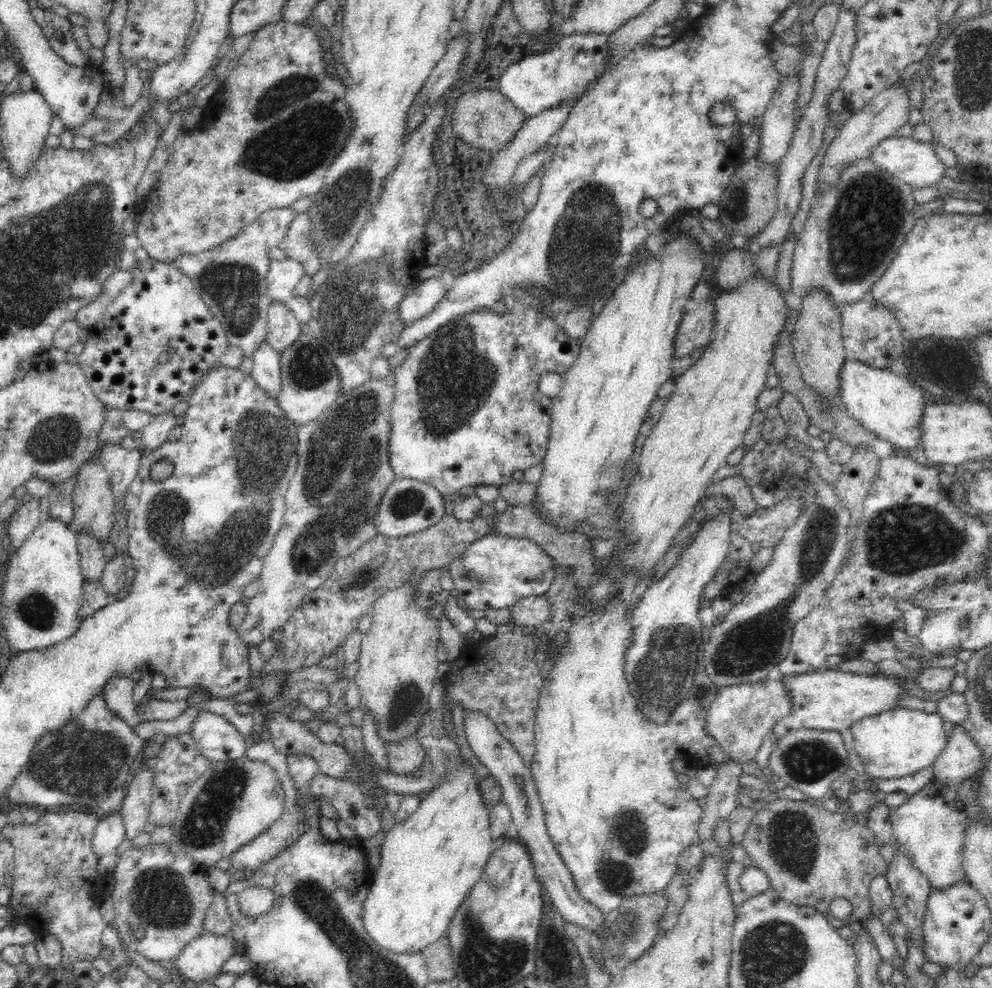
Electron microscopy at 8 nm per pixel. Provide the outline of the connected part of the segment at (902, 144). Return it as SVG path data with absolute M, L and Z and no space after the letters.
M894 135L886 138L886 140L880 140L878 146L870 150L867 159L871 160L880 170L885 170L912 188L934 186L947 174L947 166L936 157L930 144L914 142L910 137L896 137Z

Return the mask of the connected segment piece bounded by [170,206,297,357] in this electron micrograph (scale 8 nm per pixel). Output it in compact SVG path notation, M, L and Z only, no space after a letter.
M292 206L263 212L236 236L212 250L186 254L170 261L192 279L196 291L210 312L222 323L228 342L240 346L244 356L250 357L256 345L265 339L266 312L271 303L266 279L271 262L268 251L278 247L296 214Z

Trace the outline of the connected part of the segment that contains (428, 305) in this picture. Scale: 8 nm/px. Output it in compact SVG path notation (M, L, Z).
M442 277L420 281L412 294L406 294L397 302L399 324L404 329L420 318L426 318L436 308L436 304L444 298L448 288L442 285Z

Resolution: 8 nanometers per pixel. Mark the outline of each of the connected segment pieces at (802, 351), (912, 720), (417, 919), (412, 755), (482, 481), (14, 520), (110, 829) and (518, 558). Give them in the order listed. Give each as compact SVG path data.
M810 288L803 294L791 335L795 359L802 379L808 385L812 385L820 395L824 395L824 399L838 398L839 380L837 378L841 364L846 358L841 335L841 312L836 307L834 299L830 297L830 293L820 288Z
M901 707L861 718L852 724L851 731L854 751L864 766L864 773L882 780L902 778L934 764L948 742L938 714Z
M465 763L462 767L454 768L451 774L444 778L444 782L436 784L428 794L428 798L424 798L420 802L420 806L403 821L396 821L392 828L386 832L385 841L380 847L380 861L379 867L376 868L372 878L370 880L369 889L367 895L365 896L363 905L361 906L361 923L364 930L368 933L368 936L372 938L373 942L377 944L380 948L384 950L391 950L396 954L416 954L416 952L422 952L429 944L436 942L439 938L446 935L450 922L458 908L466 896L470 894L472 888L483 873L483 868L486 866L488 859L490 858L492 848L492 837L489 829L489 809L483 805L481 801L479 790L476 781L472 779L472 774L474 770L471 766Z
M406 738L396 744L386 744L390 770L396 775L414 774L422 767L425 758L424 747L418 739Z
M493 309L476 310L464 316L452 319L431 332L422 340L415 342L408 350L408 358L399 368L396 368L396 384L394 384L394 402L391 406L392 428L389 434L389 443L387 448L388 462L392 469L394 479L416 480L425 483L436 489L443 498L448 498L453 494L458 494L459 490L465 486L494 485L500 486L511 482L511 472L514 470L526 470L531 466L540 464L544 458L547 445L549 424L552 414L552 399L542 396L538 392L538 377L547 370L556 370L556 372L566 372L572 364L575 363L579 353L580 339L574 340L562 332L559 327L560 317L546 317L534 309L518 309L516 311L507 311L503 315L497 315Z
M33 498L28 502L21 501L16 512L9 519L9 525L6 526L8 527L6 539L15 553L22 547L23 542L38 529L44 518L39 504L39 500Z
M117 812L100 817L98 824L94 827L91 843L96 856L112 854L116 847L125 839L122 817Z
M486 535L472 542L448 567L458 590L459 602L474 614L490 608L513 606L517 600L546 593L551 587L556 564L533 540Z

